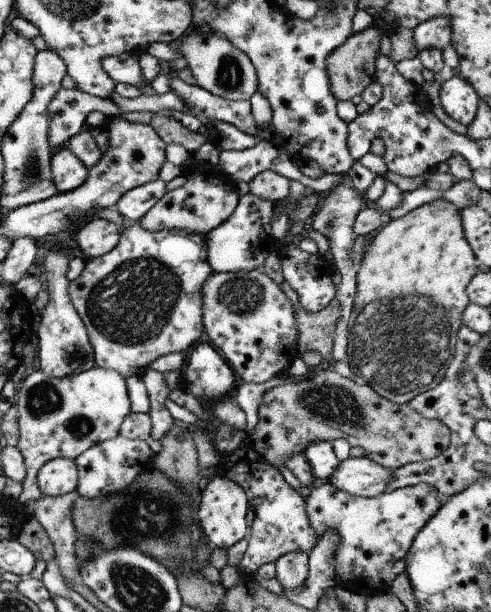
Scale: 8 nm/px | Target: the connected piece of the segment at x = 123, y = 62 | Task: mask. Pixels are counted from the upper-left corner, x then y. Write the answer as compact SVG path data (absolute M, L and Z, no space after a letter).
M121 54L103 58L102 66L104 71L114 81L115 85L127 84L138 87L142 95L157 95L152 84L145 79L136 54Z

